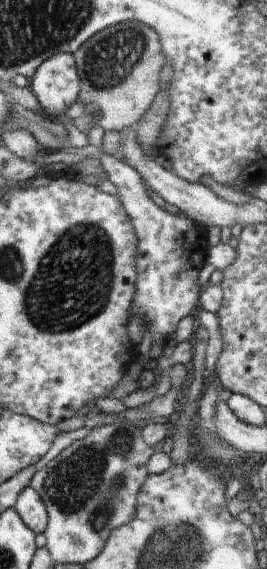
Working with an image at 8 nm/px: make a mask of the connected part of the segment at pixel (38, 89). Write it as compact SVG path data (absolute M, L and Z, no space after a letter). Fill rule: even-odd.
M57 53L43 61L31 77L28 86L38 99L42 114L46 116L67 113L80 93L75 57Z

